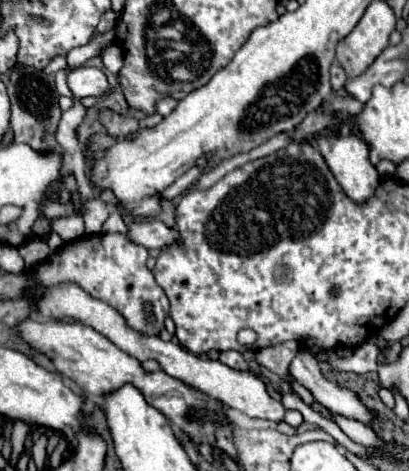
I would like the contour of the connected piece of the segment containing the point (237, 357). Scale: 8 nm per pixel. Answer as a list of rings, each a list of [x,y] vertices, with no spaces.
[[[224,350],[224,352],[220,352],[220,362],[226,364],[226,366],[230,366],[230,368],[236,368],[236,370],[248,370],[250,368],[246,364],[246,360],[242,358],[242,354],[236,352],[236,350]]]

